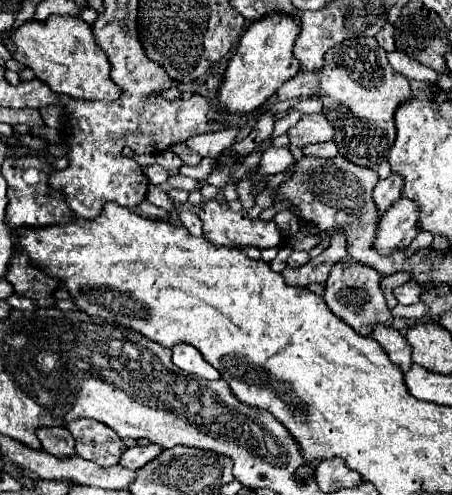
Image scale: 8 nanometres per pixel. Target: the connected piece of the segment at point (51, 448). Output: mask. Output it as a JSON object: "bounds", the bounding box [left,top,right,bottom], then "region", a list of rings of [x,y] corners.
{"bounds":[37,428,75,458],"region":[[[41,428],[37,430],[37,436],[43,444],[43,450],[57,456],[57,458],[69,458],[75,454],[75,446],[73,446],[73,436],[65,430],[65,428]]]}

